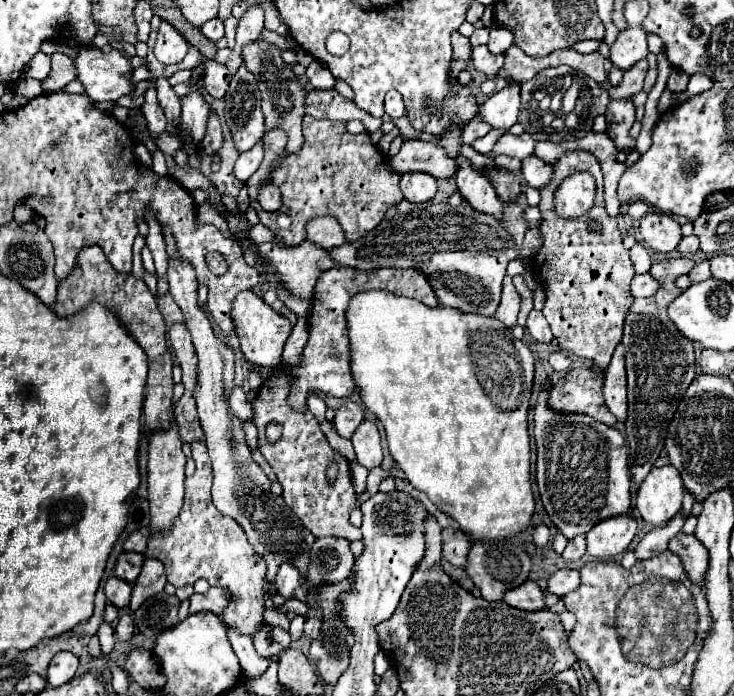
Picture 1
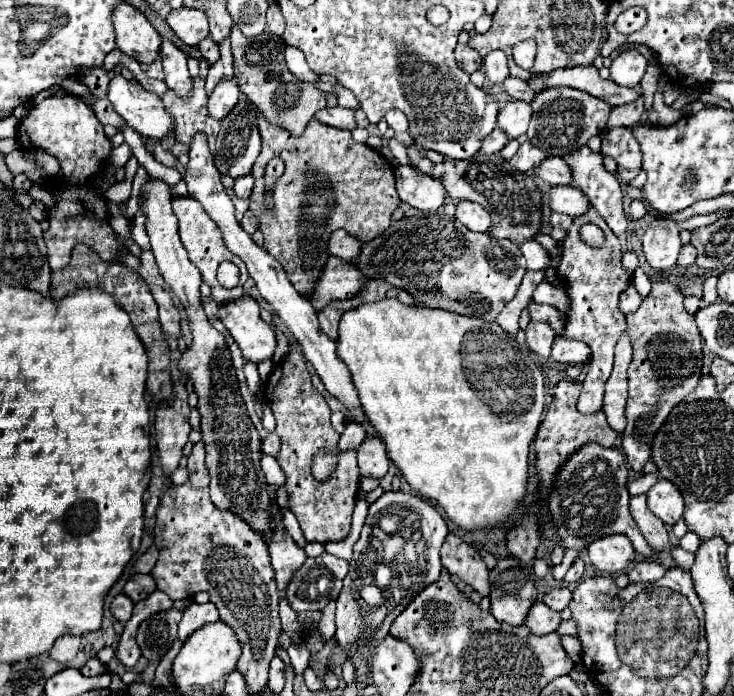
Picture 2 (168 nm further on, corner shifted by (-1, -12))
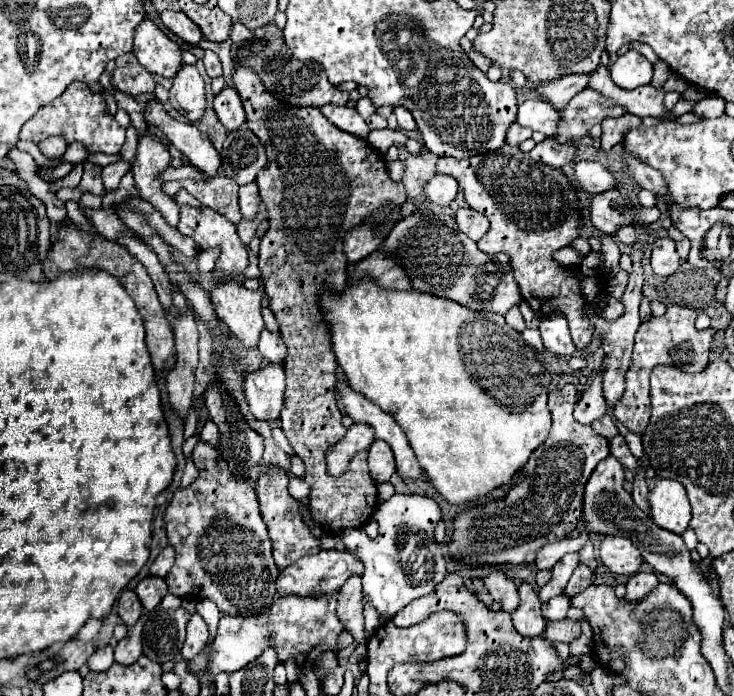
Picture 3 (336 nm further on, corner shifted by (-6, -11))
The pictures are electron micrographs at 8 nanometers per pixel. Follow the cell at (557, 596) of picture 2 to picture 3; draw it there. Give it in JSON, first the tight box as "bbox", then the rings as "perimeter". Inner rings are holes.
{"bbox":[541,595,571,621],"perimeter":[[[559,595],[559,597],[549,599],[549,601],[543,605],[541,613],[543,613],[543,617],[545,617],[547,621],[561,621],[561,619],[565,619],[569,607],[571,607],[571,599],[569,599],[567,595]]]}

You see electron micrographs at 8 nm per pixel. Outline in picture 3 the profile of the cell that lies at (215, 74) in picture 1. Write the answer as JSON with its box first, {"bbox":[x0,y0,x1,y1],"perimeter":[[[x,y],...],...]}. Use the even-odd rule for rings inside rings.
{"bbox":[213,87,245,131],"perimeter":[[[225,87],[215,97],[213,107],[215,107],[215,113],[217,113],[219,121],[225,125],[227,131],[237,131],[245,123],[243,103],[241,103],[237,91],[233,91],[233,87]]]}

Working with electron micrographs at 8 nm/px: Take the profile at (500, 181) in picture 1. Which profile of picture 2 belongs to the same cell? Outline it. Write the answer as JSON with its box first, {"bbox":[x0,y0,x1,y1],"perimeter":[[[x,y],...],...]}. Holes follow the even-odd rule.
{"bbox":[408,146,540,244],"perimeter":[[[410,146],[408,158],[410,158],[410,164],[418,172],[438,180],[446,188],[450,198],[472,200],[472,202],[478,202],[480,206],[484,206],[492,216],[490,236],[508,238],[514,244],[520,244],[522,240],[530,240],[538,232],[538,228],[540,228],[540,216],[538,216],[540,192],[538,192],[534,180],[530,178],[530,174],[510,168],[508,162],[504,162],[498,154],[492,154],[492,156],[478,154],[476,158],[470,158],[470,160],[460,160],[460,162],[444,160],[442,164],[434,164],[426,156],[422,156],[416,146]]]}

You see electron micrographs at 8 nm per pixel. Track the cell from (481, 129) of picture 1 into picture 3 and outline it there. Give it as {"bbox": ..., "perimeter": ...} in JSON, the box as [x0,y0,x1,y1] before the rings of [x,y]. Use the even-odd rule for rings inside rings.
{"bbox":[507,123,533,145],"perimeter":[[[513,123],[513,125],[509,127],[509,131],[507,131],[507,143],[509,143],[509,145],[519,145],[521,141],[529,139],[531,135],[533,135],[533,133],[531,133],[531,129],[521,127],[519,123]]]}

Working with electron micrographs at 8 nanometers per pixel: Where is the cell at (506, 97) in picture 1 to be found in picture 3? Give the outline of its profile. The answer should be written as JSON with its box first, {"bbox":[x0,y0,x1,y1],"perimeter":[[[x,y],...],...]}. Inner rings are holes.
{"bbox":[517,99,559,137],"perimeter":[[[529,99],[519,105],[517,123],[521,123],[523,127],[531,127],[533,131],[541,131],[547,137],[555,137],[559,125],[559,111],[547,101]]]}

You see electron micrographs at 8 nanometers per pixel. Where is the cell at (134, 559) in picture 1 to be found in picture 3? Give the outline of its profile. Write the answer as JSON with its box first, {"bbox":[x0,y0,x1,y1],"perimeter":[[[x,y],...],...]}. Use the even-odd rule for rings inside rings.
{"bbox":[135,575,169,611],"perimeter":[[[149,575],[149,577],[145,577],[145,579],[137,585],[135,593],[139,595],[145,611],[153,611],[153,609],[163,601],[163,597],[165,597],[169,591],[167,591],[165,579],[159,579],[159,577],[151,577],[151,575]]]}

